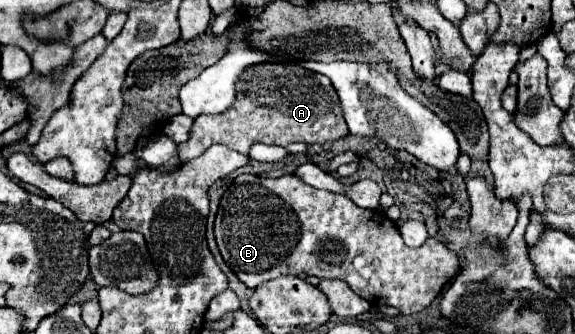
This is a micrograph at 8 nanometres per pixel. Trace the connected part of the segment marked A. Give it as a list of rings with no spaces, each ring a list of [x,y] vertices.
[[[260,64],[240,76],[238,98],[232,110],[194,120],[188,140],[178,144],[178,156],[182,162],[188,162],[204,154],[212,144],[224,144],[240,154],[250,154],[256,142],[278,146],[294,142],[326,144],[344,136],[348,136],[348,128],[340,114],[338,96],[326,76],[294,64]]]

